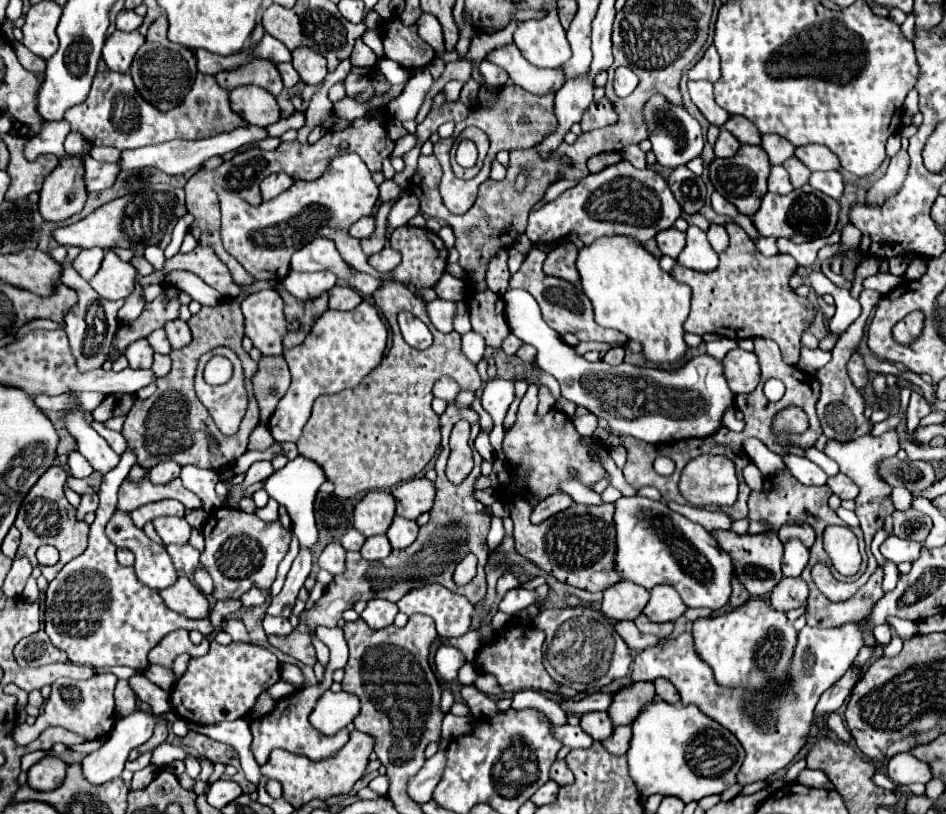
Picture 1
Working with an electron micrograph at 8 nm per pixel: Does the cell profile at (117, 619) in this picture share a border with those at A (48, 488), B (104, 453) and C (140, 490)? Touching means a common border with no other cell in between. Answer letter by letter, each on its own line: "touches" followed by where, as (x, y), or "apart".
A: touches (76, 556)
B: touches (113, 468)
C: touches (117, 492)

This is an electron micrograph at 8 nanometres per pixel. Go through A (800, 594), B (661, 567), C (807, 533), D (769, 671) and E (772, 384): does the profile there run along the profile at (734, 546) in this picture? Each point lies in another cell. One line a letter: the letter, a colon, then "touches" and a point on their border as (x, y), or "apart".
A: touches (775, 586)
B: touches (724, 550)
C: touches (779, 537)
D: touches (759, 596)
E: apart

